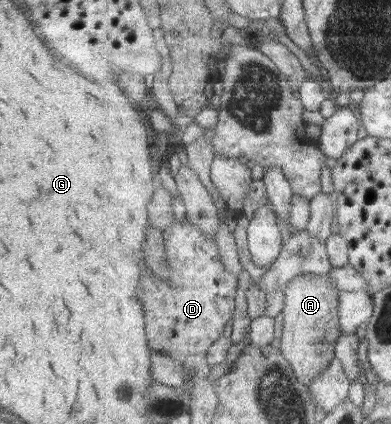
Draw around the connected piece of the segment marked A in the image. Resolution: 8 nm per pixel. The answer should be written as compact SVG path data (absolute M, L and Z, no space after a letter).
M306 273L296 276L294 280L288 281L284 287L286 292L286 310L282 312L283 331L282 337L278 340L278 345L282 350L282 354L290 359L294 365L298 376L302 382L312 387L316 379L325 373L337 358L337 344L339 338L344 334L341 323L340 301L343 290L340 290L334 283L333 278L329 274Z

